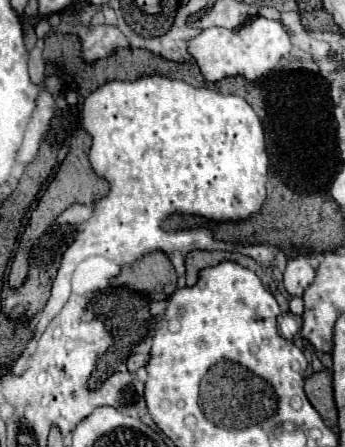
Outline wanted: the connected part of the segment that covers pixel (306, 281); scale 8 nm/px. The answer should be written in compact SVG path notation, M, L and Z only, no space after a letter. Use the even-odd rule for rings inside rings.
M297 256L293 260L289 260L285 274L283 274L283 282L285 282L285 290L291 296L301 296L303 290L313 282L315 278L315 270L313 266L307 262L307 258Z

